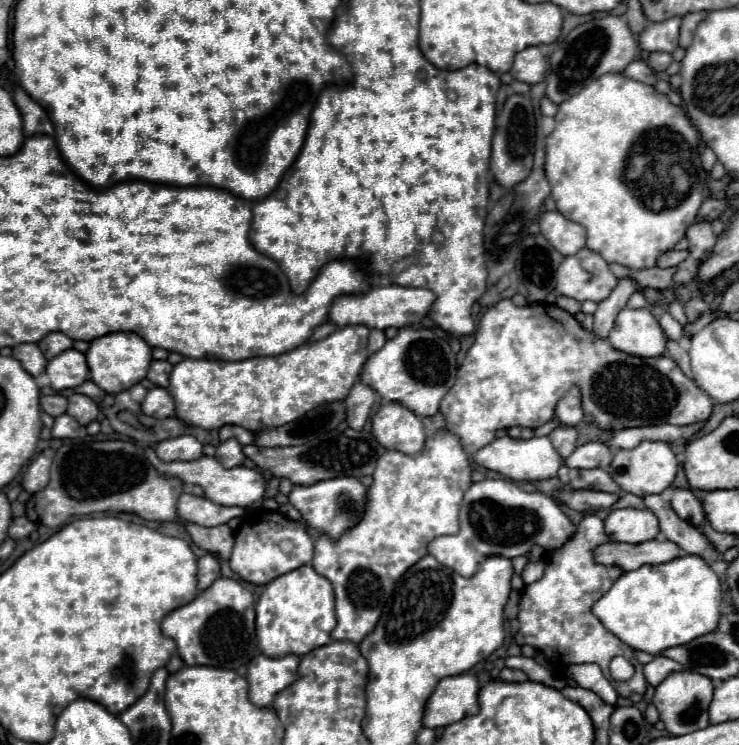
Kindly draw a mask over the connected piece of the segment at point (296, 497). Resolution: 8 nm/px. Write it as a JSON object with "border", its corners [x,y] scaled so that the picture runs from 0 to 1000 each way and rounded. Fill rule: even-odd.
{"border":[[[449,642],[428,647],[422,652],[398,652],[392,663],[392,677],[409,690],[409,698],[419,709],[455,725],[463,717],[468,717],[476,706],[482,706],[482,701],[487,701],[487,695],[493,693],[495,666],[498,655],[484,642]]]}

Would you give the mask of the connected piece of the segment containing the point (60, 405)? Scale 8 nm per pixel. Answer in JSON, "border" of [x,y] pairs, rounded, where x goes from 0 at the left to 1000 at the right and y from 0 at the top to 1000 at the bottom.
{"border":[[[73,529],[73,532],[57,532],[57,534],[54,534],[54,545],[57,545],[57,550],[60,550],[62,556],[68,556],[68,558],[76,561],[76,558],[81,558],[81,556],[89,553],[92,540],[89,540],[87,532]]]}

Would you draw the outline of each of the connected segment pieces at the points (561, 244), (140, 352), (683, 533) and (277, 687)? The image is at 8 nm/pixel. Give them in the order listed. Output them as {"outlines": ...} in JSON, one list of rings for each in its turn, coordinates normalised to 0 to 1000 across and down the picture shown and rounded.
{"outlines":[[[[733,285],[731,295],[733,317],[758,336],[758,341],[779,341],[793,328],[793,311],[785,301],[763,293],[758,285]]],[[[154,446],[124,456],[116,481],[122,494],[122,510],[133,515],[141,526],[160,529],[198,507],[200,491],[206,486],[206,467],[181,446]]],[[[893,663],[874,666],[871,674],[890,693],[896,717],[907,728],[915,728],[928,744],[945,744],[953,752],[963,752],[969,746],[974,749],[974,744],[961,736],[961,730],[953,722],[953,717],[942,706],[936,706],[936,703],[926,701],[923,695],[917,695],[917,690],[907,682],[907,677]]],[[[349,878],[346,883],[341,883],[333,905],[338,918],[338,942],[352,950],[365,950],[373,932],[401,913],[403,891],[406,881],[401,878],[390,878],[382,883],[363,883],[357,878]]]]}

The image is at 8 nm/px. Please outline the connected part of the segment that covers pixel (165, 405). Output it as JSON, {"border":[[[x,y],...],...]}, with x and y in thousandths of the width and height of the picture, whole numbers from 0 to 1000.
{"border":[[[208,518],[198,529],[198,534],[192,540],[192,550],[195,550],[195,556],[200,556],[206,561],[227,561],[235,556],[235,540],[225,521]]]}

